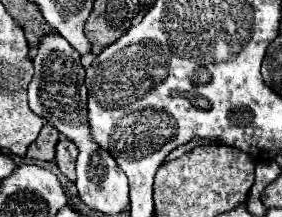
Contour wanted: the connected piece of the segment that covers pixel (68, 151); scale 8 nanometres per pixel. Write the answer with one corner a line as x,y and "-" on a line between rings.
60,140
60,142
58,142
58,146
56,146
56,164
58,164
60,172
62,172
70,182
74,182
74,178
76,178
76,174
74,174
76,154
78,154
78,148
76,148
70,140

